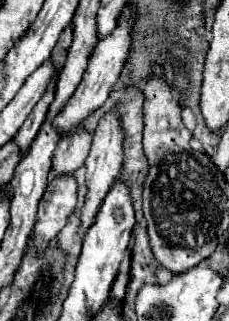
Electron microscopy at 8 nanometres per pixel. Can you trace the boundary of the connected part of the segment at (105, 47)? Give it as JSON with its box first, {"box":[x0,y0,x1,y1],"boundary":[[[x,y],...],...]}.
{"box":[56,17,132,135],"boundary":[[[128,17],[126,21],[122,21],[114,33],[110,33],[108,37],[100,39],[90,61],[88,61],[88,69],[78,85],[78,89],[74,91],[72,99],[68,99],[68,103],[64,105],[64,111],[60,111],[60,115],[56,115],[56,127],[60,127],[60,131],[64,131],[64,135],[68,135],[68,131],[72,131],[72,127],[78,127],[90,113],[94,113],[98,107],[102,107],[102,103],[108,99],[110,89],[118,83],[122,67],[128,59],[128,47],[130,47],[130,23],[132,17]]]}

